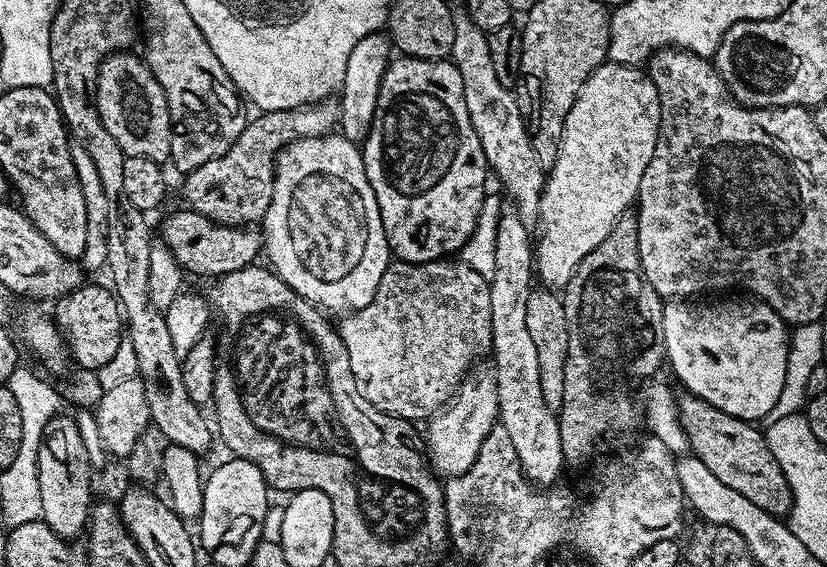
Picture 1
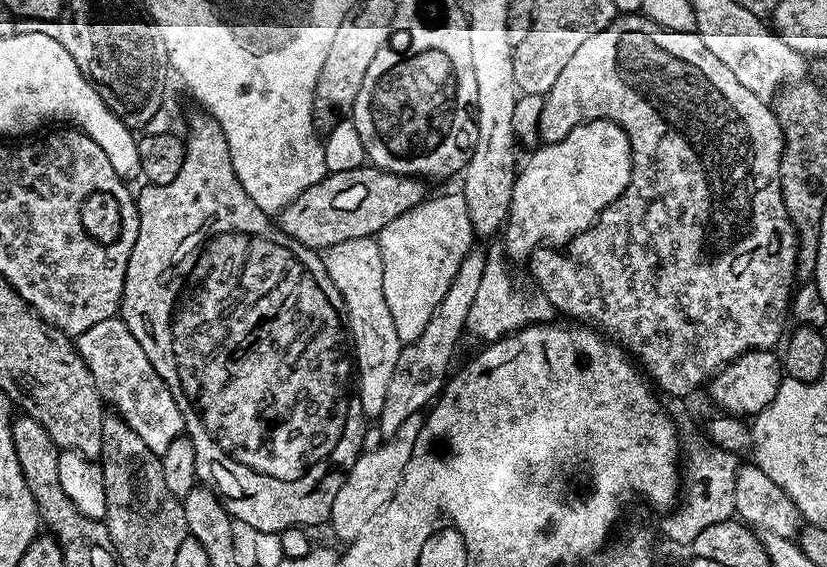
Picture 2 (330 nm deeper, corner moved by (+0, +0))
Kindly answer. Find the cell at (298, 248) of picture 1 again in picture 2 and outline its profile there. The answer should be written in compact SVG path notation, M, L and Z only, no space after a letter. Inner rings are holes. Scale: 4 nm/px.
M371 236L338 242L333 248L327 249L323 261L338 294L342 294L348 311L348 326L352 330L354 349L354 391L360 398L365 417L378 418L382 414L382 406L386 403L386 389L390 386L394 366L398 366L398 354L402 347L398 338L398 330L394 330L394 318L390 318L390 306L386 306L386 294L382 290L380 245Z

